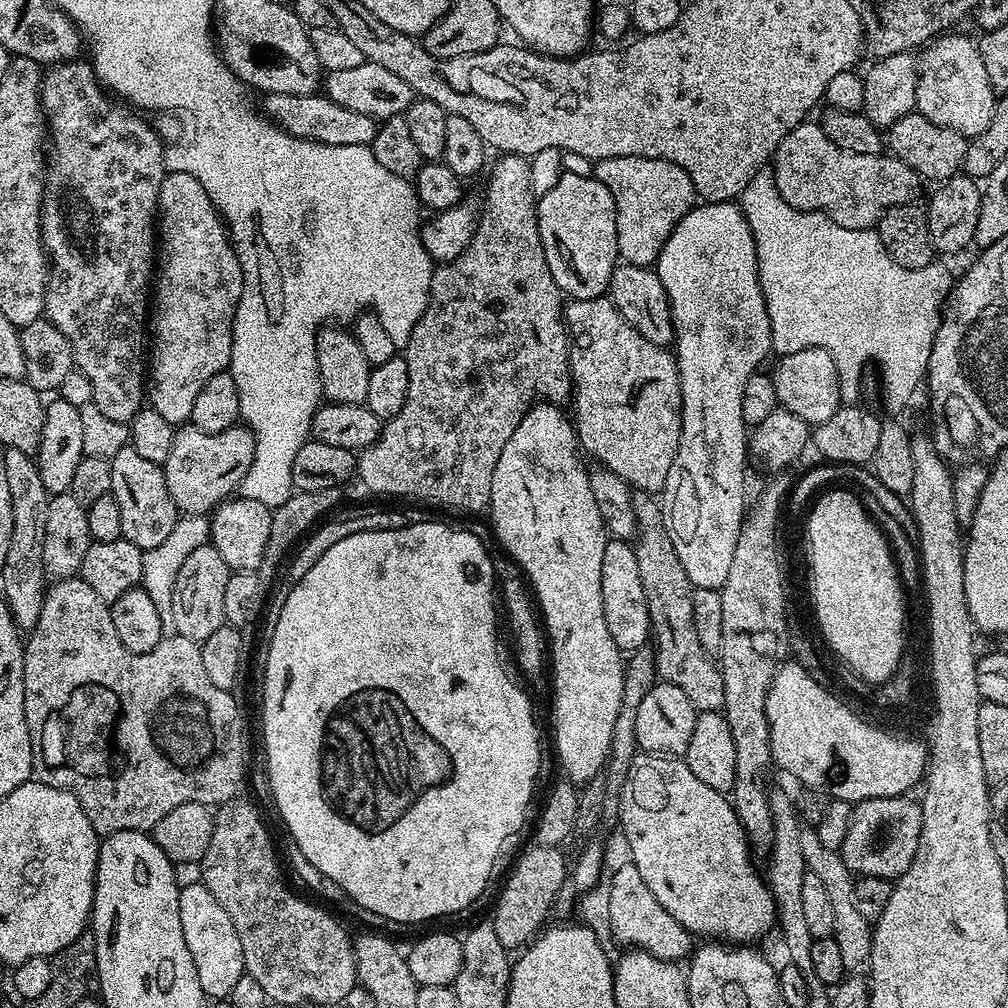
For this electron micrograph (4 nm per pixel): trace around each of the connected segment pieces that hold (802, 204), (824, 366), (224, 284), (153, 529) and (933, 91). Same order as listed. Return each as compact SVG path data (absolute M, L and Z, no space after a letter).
M816 122L799 124L776 148L776 155L770 161L770 175L774 178L776 189L781 198L790 206L803 212L822 212L838 226L847 228L875 229L888 211L903 204L911 204L917 199L922 181L920 176L906 162L891 154L863 156L850 150L834 146L826 138L823 128Z
M810 347L788 356L780 356L778 362L775 370L772 370L777 403L797 414L809 426L832 418L842 406L840 375L837 373L833 356L825 348Z
M168 172L160 187L160 203L158 205L158 263L154 268L154 311L150 316L150 387L146 396L150 401L150 407L158 410L166 422L173 426L184 426L192 419L194 410L194 398L198 398L202 386L214 378L214 374L225 371L232 362L232 327L236 317L236 307L242 294L242 266L236 257L236 251L232 249L232 242L228 235L227 227L220 218L214 202L210 202L210 194L202 190L202 182L190 174L181 172Z
M131 446L124 447L111 458L110 478L112 479L111 496L122 510L122 537L141 550L160 545L174 530L178 519L178 509L170 490L166 490L166 478L163 467L147 458L141 458L138 450Z
M944 34L931 41L923 49L924 57L919 57L916 111L938 126L946 126L966 138L971 138L982 134L982 130L990 126L998 92L986 75L986 65L982 62L977 41L952 35Z

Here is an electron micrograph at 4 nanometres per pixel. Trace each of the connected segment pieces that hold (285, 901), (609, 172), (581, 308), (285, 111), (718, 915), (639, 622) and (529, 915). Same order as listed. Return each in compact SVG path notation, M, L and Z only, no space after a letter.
M237 798L219 805L214 816L216 826L206 850L202 867L203 883L222 902L234 930L238 930L238 942L242 942L244 971L253 976L266 990L269 1001L275 1004L336 1004L347 1001L350 990L358 987L356 979L356 959L352 953L353 937L331 916L327 907L319 908L298 893L292 892L284 881L284 872L280 869L281 857L278 848L272 845L272 836L260 817L260 812L244 798Z
M641 156L597 160L591 165L590 174L610 190L615 200L619 259L630 265L655 265L673 226L697 203L696 188L689 175L676 163Z
M607 295L598 298L586 298L585 300L569 299L564 306L564 326L568 330L570 347L568 350L568 368L572 371L572 395L570 405L576 411L574 415L574 427L578 437L578 444L581 449L593 452L597 456L599 463L605 468L609 468L618 478L622 478L633 489L649 494L656 494L661 491L666 482L666 474L670 474L670 466L674 466L674 454L678 454L678 442L680 441L680 415L682 414L682 390L680 389L680 369L676 366L676 357L668 348L654 346L622 314L612 305L612 301Z
M278 94L269 101L270 116L276 127L303 140L313 140L326 146L371 146L376 137L377 120L366 114L357 114L354 110L346 110L346 106L338 106L326 94Z
M637 754L634 762L628 771L628 777L624 779L624 787L618 793L620 799L620 828L624 831L624 840L628 843L630 863L636 867L638 874L642 874L642 882L645 888L662 902L666 914L674 918L686 931L699 934L704 938L724 938L720 936L728 935L732 942L756 942L759 936L764 936L768 931L777 927L777 908L775 898L768 887L765 877L756 873L756 868L752 865L753 853L750 851L748 837L744 835L744 828L740 825L740 820L736 817L736 809L732 807L731 799L725 793L718 790L710 790L706 782L698 782L694 770L690 770L683 759L662 756L659 754Z
M609 539L602 554L602 614L610 629L610 638L614 638L614 646L622 654L639 652L645 647L652 630L650 610L646 606L646 590L642 590L636 550L627 540Z
M531 847L517 858L512 873L505 878L490 916L494 934L498 934L498 942L502 942L502 946L509 950L523 949L536 939L538 933L545 927L544 919L547 918L548 911L557 905L560 891L570 876L569 861L564 861L559 847Z

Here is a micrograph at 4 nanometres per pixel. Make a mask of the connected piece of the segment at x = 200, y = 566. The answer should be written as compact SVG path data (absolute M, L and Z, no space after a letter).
M211 542L198 546L186 562L180 563L178 578L174 582L174 614L178 617L176 635L202 642L210 638L214 630L225 627L225 595L229 575L226 561Z

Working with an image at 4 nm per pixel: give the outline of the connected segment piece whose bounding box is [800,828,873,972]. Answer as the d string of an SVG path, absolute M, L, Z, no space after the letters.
M814 828L801 829L802 854L808 866L808 871L817 875L825 885L830 902L833 903L834 930L836 945L841 947L842 964L845 971L856 972L871 961L873 948L873 925L859 913L855 905L854 886L855 875L846 866L837 849L822 845L821 839Z

